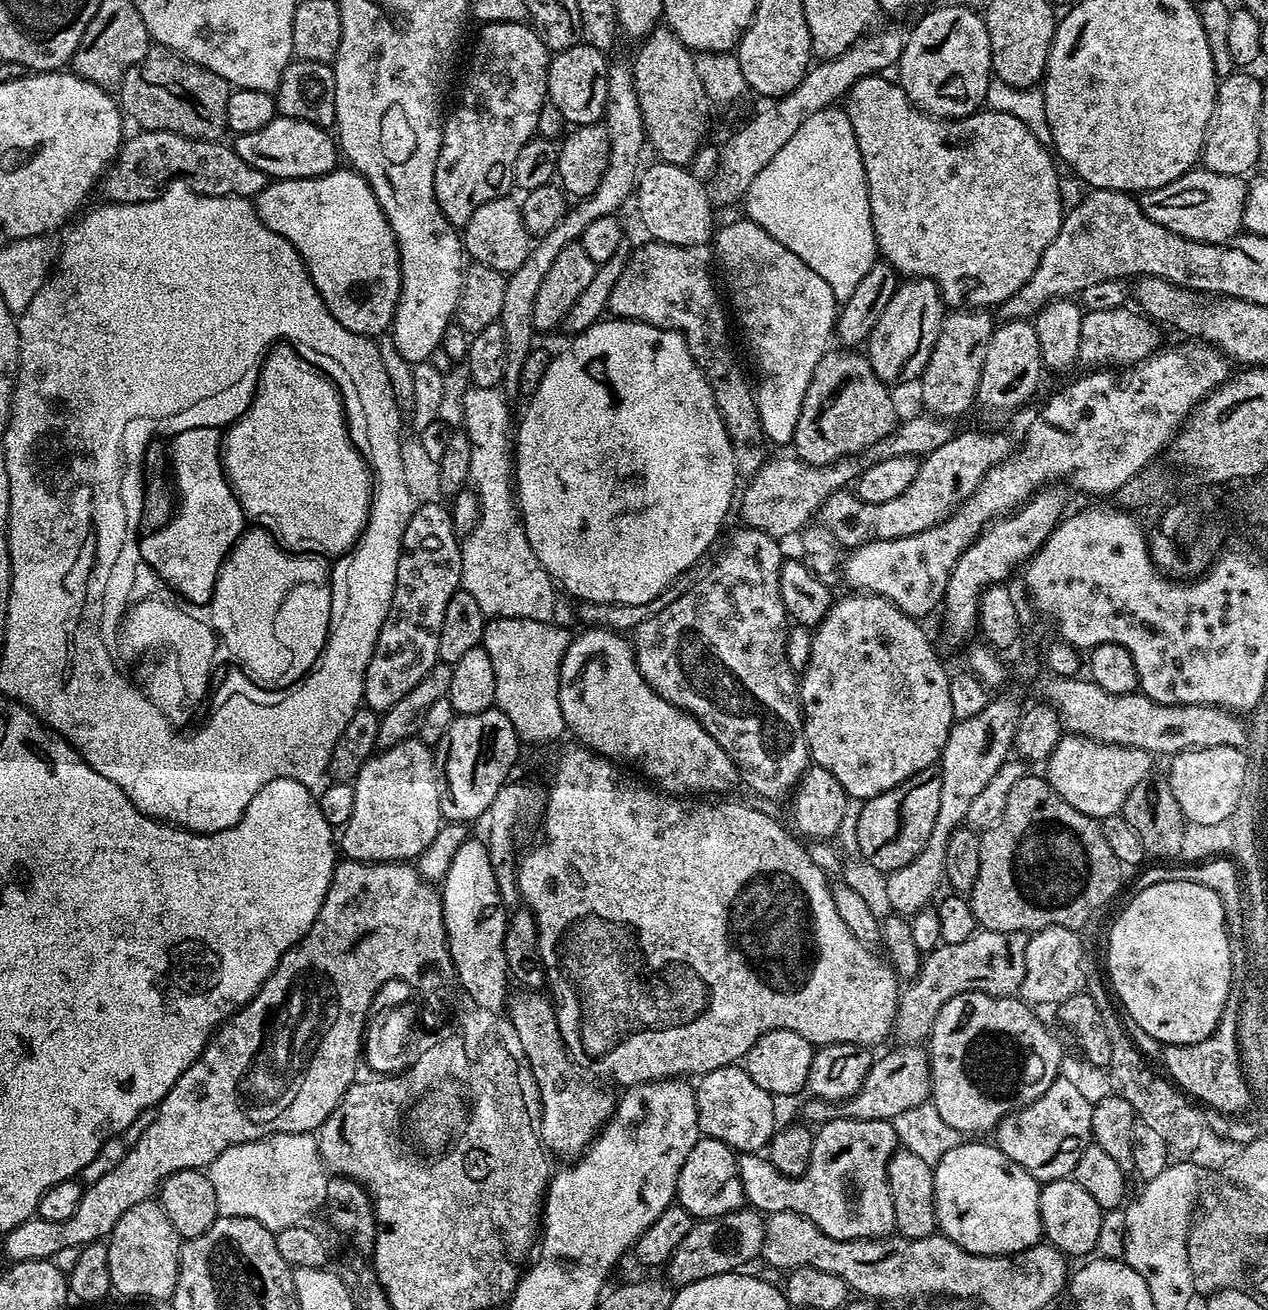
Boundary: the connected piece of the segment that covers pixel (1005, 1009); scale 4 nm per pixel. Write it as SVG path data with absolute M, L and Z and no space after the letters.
M963 992L950 998L937 1014L932 1023L932 1035L926 1041L928 1061L932 1067L930 1102L938 1114L942 1114L946 1126L954 1126L954 1130L962 1134L991 1133L1010 1113L1042 1098L1042 1094L1046 1094L1061 1075L1060 1063L1064 1060L1064 1052L1055 1034L1038 1017L1032 1016L1031 1007L1019 1007L1015 1008L1012 1002L999 996Z

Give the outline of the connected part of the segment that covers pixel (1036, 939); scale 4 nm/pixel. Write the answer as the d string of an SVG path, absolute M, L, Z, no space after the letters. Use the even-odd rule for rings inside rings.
M1050 926L1041 932L1031 933L1026 946L1026 974L1022 978L1018 996L1025 1005L1049 1004L1055 1006L1062 998L1084 991L1084 944L1080 941L1081 933L1075 928Z

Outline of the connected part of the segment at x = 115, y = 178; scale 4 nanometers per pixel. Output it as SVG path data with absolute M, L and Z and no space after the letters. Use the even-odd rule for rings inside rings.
M137 131L137 136L129 135L121 143L120 154L102 177L105 201L114 204L137 204L158 198L169 184L185 184L200 196L243 196L254 198L270 182L270 177L262 170L251 168L242 158L238 158L235 147L224 145L220 140L195 140L173 132Z

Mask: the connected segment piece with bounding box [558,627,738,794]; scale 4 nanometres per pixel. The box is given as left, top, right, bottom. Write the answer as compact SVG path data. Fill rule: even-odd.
M589 627L582 632L581 636L571 637L564 655L564 664L560 668L558 690L562 718L570 732L580 739L577 741L613 761L629 760L637 764L649 781L655 782L669 794L732 792L736 784L738 788L738 769L726 750L722 750L722 746L710 738L710 734L689 712L666 702L666 698L662 698L646 683L636 664L636 653L629 637L608 627Z

